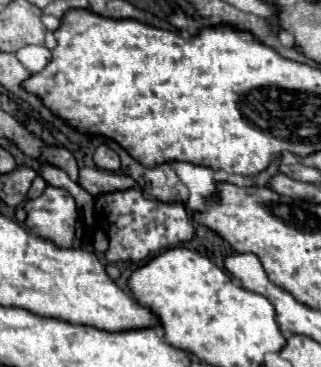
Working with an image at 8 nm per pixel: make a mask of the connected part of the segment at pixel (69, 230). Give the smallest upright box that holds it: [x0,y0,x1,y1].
[24,185,78,247]

